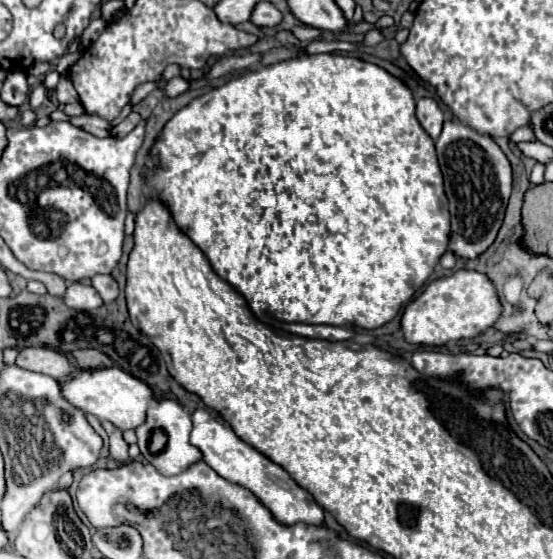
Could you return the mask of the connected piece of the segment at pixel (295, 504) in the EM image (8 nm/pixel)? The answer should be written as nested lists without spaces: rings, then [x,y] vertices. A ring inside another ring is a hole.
[[[197,409],[191,419],[193,419],[191,443],[197,449],[201,449],[203,461],[209,467],[213,467],[221,477],[225,477],[227,481],[249,489],[271,511],[271,515],[281,525],[295,525],[295,523],[323,525],[325,523],[323,509],[315,503],[315,499],[311,497],[311,493],[305,491],[303,487],[299,487],[281,465],[269,461],[257,449],[253,449],[251,445],[247,445],[245,441],[241,441],[233,433],[233,429],[229,425],[213,419],[205,409]]]

